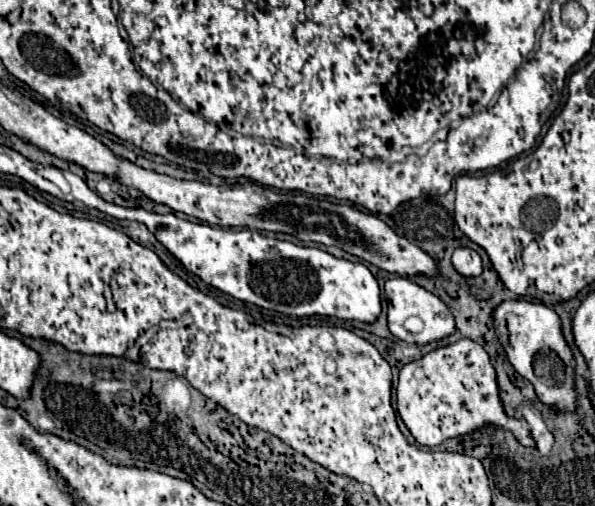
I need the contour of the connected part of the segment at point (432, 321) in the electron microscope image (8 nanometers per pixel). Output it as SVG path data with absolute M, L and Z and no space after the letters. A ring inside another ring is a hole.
M394 277L394 279L388 279L384 283L384 295L388 299L388 329L394 337L406 341L406 343L414 343L414 345L426 345L426 343L432 343L432 341L438 341L450 333L454 333L454 317L452 313L448 311L448 307L436 297L432 295L430 291L426 291L424 287L420 287L418 283L414 283L412 279L408 277ZM408 317L420 317L422 323L424 323L424 329L420 333L410 333L404 329L404 321Z

